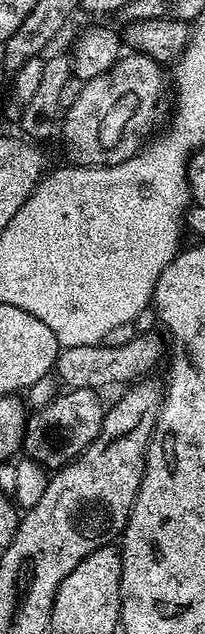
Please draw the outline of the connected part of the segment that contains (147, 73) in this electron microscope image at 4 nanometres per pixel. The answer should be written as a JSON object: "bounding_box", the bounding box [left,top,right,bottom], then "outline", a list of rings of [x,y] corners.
{"bounding_box":[61,52,167,168],"outline":[[[136,52],[122,53],[116,64],[107,72],[95,76],[90,82],[82,85],[79,96],[71,108],[63,111],[65,118],[61,122],[61,138],[65,141],[65,150],[74,167],[104,168],[123,164],[135,156],[146,140],[154,133],[153,125],[161,114],[161,89],[166,89],[167,82],[161,79],[162,63],[148,58],[146,54]]]}

